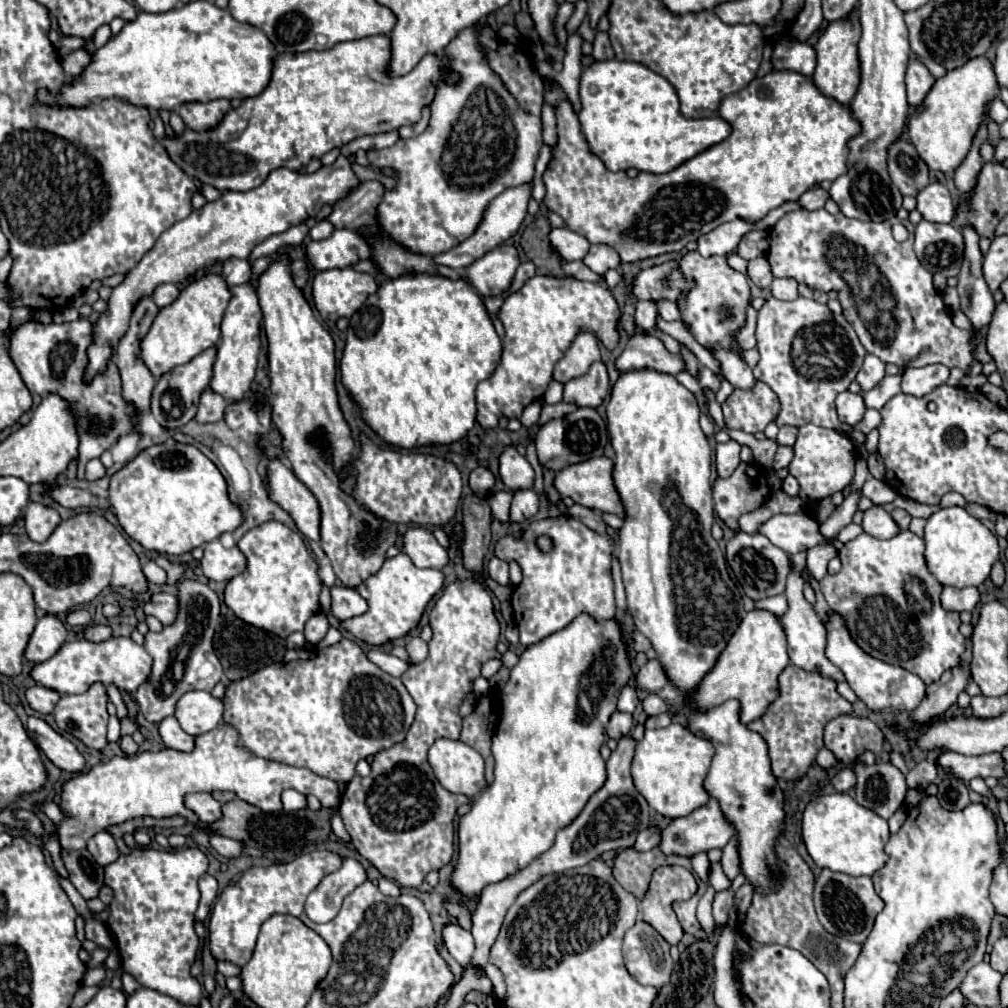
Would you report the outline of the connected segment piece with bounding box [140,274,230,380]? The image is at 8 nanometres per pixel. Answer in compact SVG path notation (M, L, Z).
M206 274L200 280L190 282L170 306L162 308L156 316L150 332L140 342L140 358L150 368L154 380L170 372L172 368L190 362L196 354L214 348L220 340L220 324L230 300L228 286L222 276Z

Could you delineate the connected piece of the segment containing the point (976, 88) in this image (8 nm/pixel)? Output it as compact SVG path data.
M984 56L968 60L964 66L950 70L946 76L938 78L924 102L908 118L908 136L920 158L930 170L944 174L954 174L964 156L970 150L972 138L982 122L986 104L998 94L998 82L992 70L992 62Z

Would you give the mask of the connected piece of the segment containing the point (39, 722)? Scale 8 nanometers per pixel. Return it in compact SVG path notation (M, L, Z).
M30 716L28 718L28 732L32 734L38 748L48 756L48 760L54 762L60 770L68 770L68 772L84 770L84 758L76 750L76 746L70 740L66 740L64 736L60 736L42 718Z

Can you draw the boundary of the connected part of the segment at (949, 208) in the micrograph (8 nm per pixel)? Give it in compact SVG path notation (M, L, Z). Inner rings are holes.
M940 182L928 184L926 188L922 188L916 196L918 200L918 210L924 216L924 220L930 222L952 222L954 218L954 206L952 206L952 196L948 192L948 188Z

